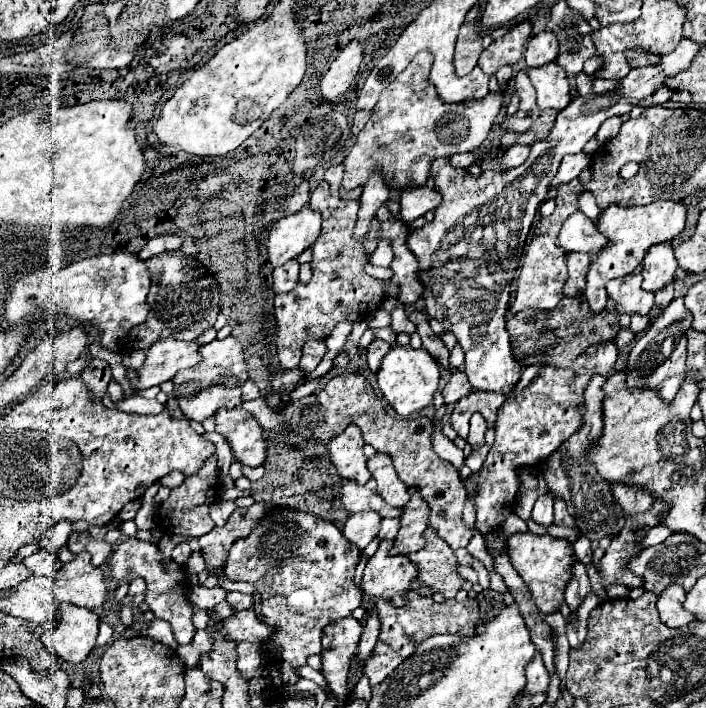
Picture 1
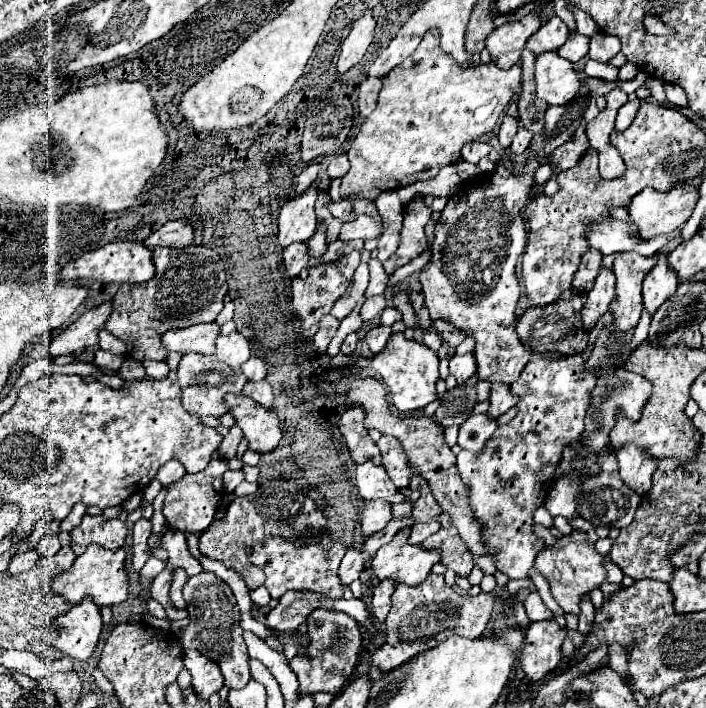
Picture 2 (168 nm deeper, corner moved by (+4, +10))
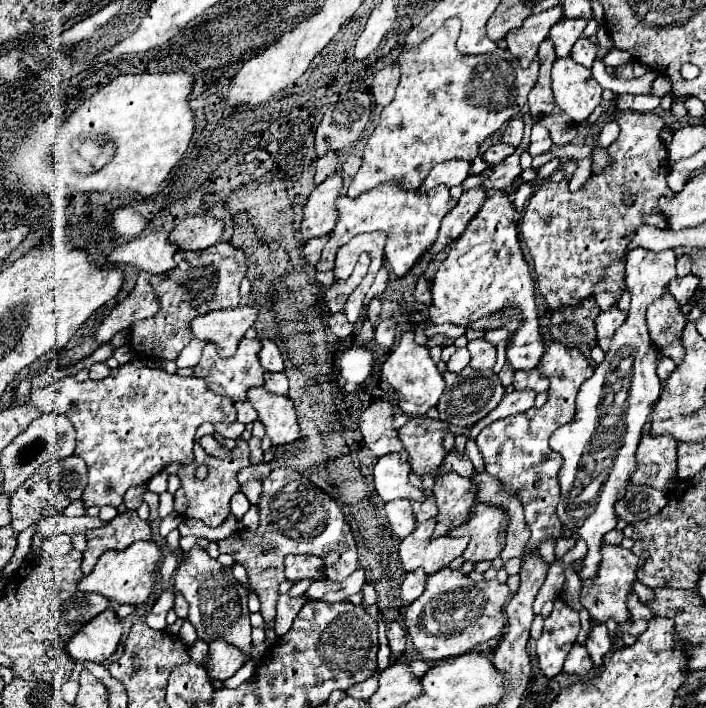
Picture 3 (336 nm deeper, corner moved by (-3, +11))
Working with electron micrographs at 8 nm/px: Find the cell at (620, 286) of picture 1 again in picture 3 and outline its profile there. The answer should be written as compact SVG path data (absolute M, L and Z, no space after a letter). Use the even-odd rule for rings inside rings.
M638 247L638 249L632 249L626 253L626 285L628 285L628 291L632 295L628 319L612 337L612 345L610 345L610 351L606 353L604 363L598 365L594 375L582 385L578 399L576 399L574 419L568 425L556 429L554 435L550 437L552 451L560 453L564 459L564 463L560 467L560 475L558 475L558 483L562 489L560 503L558 503L558 519L570 531L578 533L588 543L586 557L576 565L572 563L572 569L584 581L596 577L598 565L602 561L600 547L604 543L604 535L608 531L612 531L618 523L618 517L614 513L614 505L616 505L616 501L620 501L620 497L624 497L626 487L630 483L630 477L636 471L636 449L638 449L638 443L642 439L642 427L648 421L648 415L652 411L652 403L660 397L660 379L658 379L656 369L658 369L658 361L662 355L658 353L654 341L648 335L646 309L658 297L664 295L668 283L674 277L676 277L676 253L672 249L664 249L660 253L654 253L654 251Z

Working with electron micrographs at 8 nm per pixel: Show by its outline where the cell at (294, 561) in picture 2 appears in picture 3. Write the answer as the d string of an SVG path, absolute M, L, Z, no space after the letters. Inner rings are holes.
M312 555L286 557L286 579L290 579L290 581L298 581L298 579L322 581L322 579L326 579L324 561L320 561L320 557L312 557Z

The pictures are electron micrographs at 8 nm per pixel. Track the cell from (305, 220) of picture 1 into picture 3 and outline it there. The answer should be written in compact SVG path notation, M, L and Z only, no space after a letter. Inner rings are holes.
M332 175L308 197L308 203L304 207L304 219L300 233L304 239L320 237L326 233L332 233L336 221L338 221L338 209L336 209L336 199L340 197L344 187L342 175Z

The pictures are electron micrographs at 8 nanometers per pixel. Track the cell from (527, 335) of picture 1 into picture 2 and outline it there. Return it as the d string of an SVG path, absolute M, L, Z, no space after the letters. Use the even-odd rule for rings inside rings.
M567 290L565 294L561 294L561 298L557 302L553 302L549 306L525 310L521 316L517 316L517 322L515 322L515 332L521 340L521 344L531 352L547 352L547 350L555 350L561 354L583 352L587 348L587 340L589 340L589 332L583 328L583 322L581 322L583 304L585 304L585 294Z

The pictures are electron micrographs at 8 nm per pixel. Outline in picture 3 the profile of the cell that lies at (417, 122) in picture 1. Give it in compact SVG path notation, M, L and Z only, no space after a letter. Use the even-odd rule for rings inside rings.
M448 19L436 33L424 39L418 47L406 49L398 55L398 65L402 71L400 85L396 89L394 101L384 107L380 123L374 129L368 145L364 149L364 163L348 187L348 197L358 197L384 181L396 181L404 189L416 189L424 183L426 175L436 163L448 159L472 161L478 155L480 143L496 133L506 121L518 117L528 101L530 89L538 81L540 61L534 59L528 69L522 69L516 57L508 49L494 49L482 55L462 55L456 49L456 39L460 33L458 19Z

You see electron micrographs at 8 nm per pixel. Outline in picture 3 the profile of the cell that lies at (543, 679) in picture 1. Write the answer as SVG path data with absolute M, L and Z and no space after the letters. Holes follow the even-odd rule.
M562 599L554 601L554 611L544 619L544 633L536 641L538 665L546 677L556 677L562 671L564 659L576 643L580 631L578 611L568 607Z

